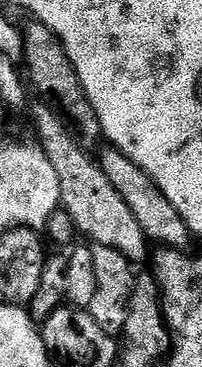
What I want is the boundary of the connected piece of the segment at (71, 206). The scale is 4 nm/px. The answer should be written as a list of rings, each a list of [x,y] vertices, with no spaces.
[[[46,103],[32,104],[31,117],[35,120],[35,131],[39,135],[37,144],[45,151],[49,163],[57,171],[57,179],[61,182],[61,209],[67,213],[75,224],[76,230],[83,233],[88,242],[104,245],[113,251],[121,251],[133,263],[148,260],[149,242],[141,223],[129,209],[129,203],[117,195],[117,187],[109,183],[105,171],[101,171],[98,160],[90,157],[88,150],[79,144],[71,133],[71,128],[59,118],[59,112]]]

